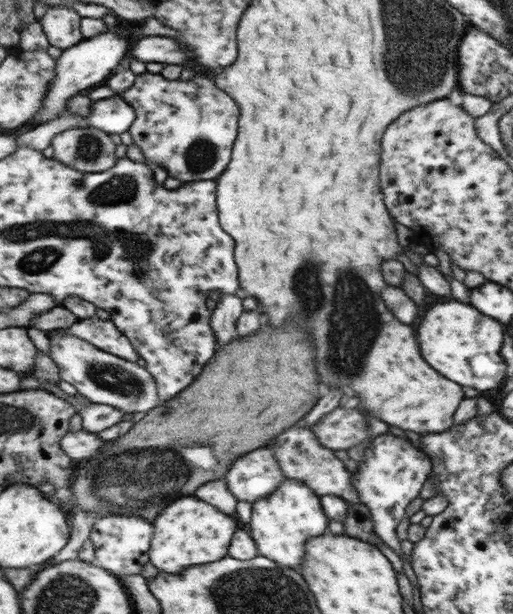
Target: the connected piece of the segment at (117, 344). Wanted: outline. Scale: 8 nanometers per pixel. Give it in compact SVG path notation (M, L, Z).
M98 317L85 318L78 320L73 328L67 330L67 334L73 334L77 338L83 338L87 342L93 343L104 351L116 354L121 358L137 362L140 354L136 351L129 337L117 328L113 322L101 320Z

